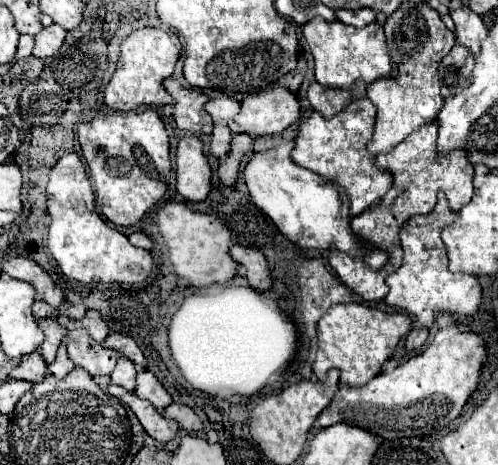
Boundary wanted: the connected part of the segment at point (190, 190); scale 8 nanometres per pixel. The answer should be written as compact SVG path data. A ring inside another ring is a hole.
M196 136L178 140L176 190L188 202L202 202L210 192L210 164L202 152L202 140Z

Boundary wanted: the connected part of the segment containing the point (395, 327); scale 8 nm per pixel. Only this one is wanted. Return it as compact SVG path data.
M358 302L334 304L318 320L318 352L312 364L312 372L318 380L326 378L330 368L340 370L340 382L348 386L364 386L374 378L380 366L392 356L396 344L410 332L410 316L406 314L386 314L378 308L370 308Z

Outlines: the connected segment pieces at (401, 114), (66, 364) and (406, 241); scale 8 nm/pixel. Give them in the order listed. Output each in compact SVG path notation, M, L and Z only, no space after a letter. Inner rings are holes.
M406 2L406 6L400 6L392 16L388 16L384 32L390 60L396 64L398 76L386 82L376 82L374 86L368 86L366 92L372 104L378 108L376 130L368 142L368 152L372 156L388 154L388 150L398 146L402 138L438 116L444 102L440 96L438 66L456 42L454 34L446 28L436 10L430 10L428 6L414 6L412 2Z
M60 346L54 364L48 366L48 372L50 372L52 376L56 376L56 378L64 378L72 368L74 368L74 364L70 362L70 358L68 358L68 354L66 354L66 346Z
M438 196L438 204L430 214L412 216L400 228L400 242L404 250L404 262L398 270L388 274L386 282L390 286L388 296L384 298L386 304L404 310L416 318L416 330L428 330L440 312L448 312L452 316L474 316L478 312L482 290L476 276L464 272L450 272L448 270L448 256L446 246L438 234L442 226L450 224L456 218L456 212L448 208L446 196Z

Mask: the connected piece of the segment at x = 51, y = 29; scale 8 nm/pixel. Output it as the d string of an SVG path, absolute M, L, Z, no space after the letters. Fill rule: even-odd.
M50 24L46 28L42 28L36 36L34 36L34 50L32 54L38 58L48 58L52 56L64 42L66 30L58 24Z

